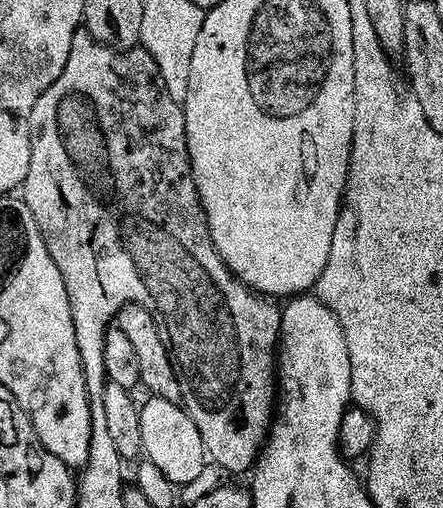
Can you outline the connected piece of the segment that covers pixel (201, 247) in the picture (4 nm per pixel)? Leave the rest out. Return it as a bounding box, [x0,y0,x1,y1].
[22,31,284,474]

